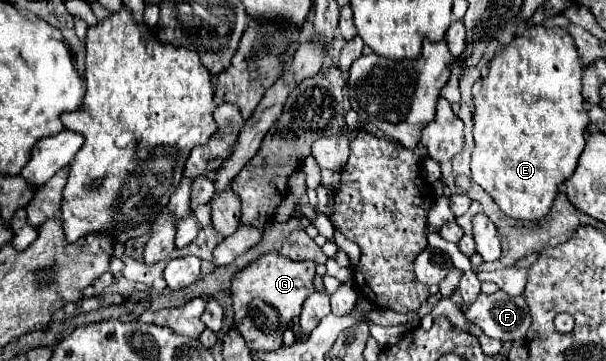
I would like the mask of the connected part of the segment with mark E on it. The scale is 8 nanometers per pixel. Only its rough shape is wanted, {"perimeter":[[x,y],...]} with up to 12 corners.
{"perimeter":[[561,27],[497,51],[475,101],[473,181],[545,219],[589,125]]}

